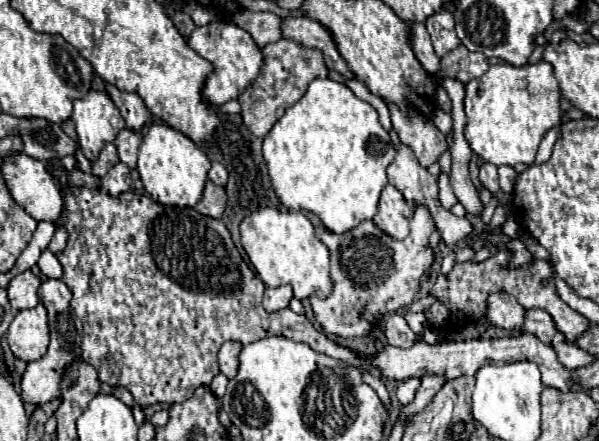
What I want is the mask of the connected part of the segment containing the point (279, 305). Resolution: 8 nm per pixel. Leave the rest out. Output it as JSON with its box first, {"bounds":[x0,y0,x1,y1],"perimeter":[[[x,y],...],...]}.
{"bounds":[264,285,292,311],"perimeter":[[[282,285],[282,287],[276,287],[276,289],[266,289],[264,293],[264,309],[266,311],[280,311],[280,309],[286,309],[288,303],[292,301],[292,287],[290,285]]]}

